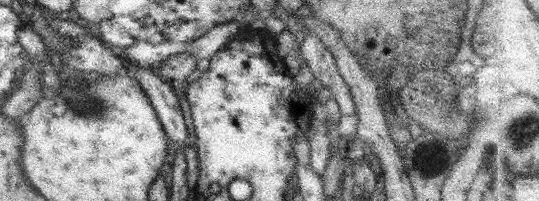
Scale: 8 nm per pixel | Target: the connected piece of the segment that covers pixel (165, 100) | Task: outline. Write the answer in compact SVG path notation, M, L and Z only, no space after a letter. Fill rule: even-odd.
M136 65L136 67L133 78L139 82L142 90L147 94L165 136L183 154L188 134L186 133L182 112L178 106L178 97L172 92L170 85L156 76L150 68L139 65Z

